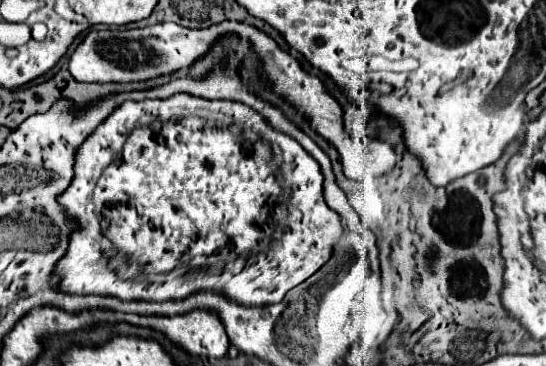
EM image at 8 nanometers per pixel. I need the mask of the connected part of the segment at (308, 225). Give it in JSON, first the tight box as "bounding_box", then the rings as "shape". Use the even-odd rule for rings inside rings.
{"bounding_box":[55,92,347,316],"shape":[[[183,92],[173,94],[171,98],[165,98],[165,100],[141,100],[141,102],[127,100],[119,104],[109,114],[109,118],[83,140],[83,144],[75,152],[73,172],[75,174],[73,174],[69,188],[57,198],[57,202],[63,208],[65,220],[73,222],[75,228],[69,234],[69,246],[67,246],[65,256],[55,266],[55,274],[59,276],[59,290],[67,294],[67,298],[63,298],[63,302],[59,302],[57,308],[67,310],[71,314],[77,314],[79,310],[101,308],[101,310],[113,310],[113,312],[139,314],[139,316],[183,316],[201,308],[201,306],[195,306],[195,302],[183,300],[199,290],[215,290],[217,294],[223,294],[225,298],[241,306],[249,306],[249,308],[277,304],[287,296],[289,290],[305,282],[331,258],[335,242],[341,240],[347,232],[343,226],[343,218],[339,218],[339,214],[331,210],[323,198],[323,175],[318,162],[296,140],[275,130],[259,112],[233,100],[205,100],[205,98],[183,94]],[[121,262],[127,262],[127,266],[137,266],[139,270],[131,274],[123,272],[123,268],[127,266],[123,266]],[[85,294],[113,296],[113,298],[103,298],[103,306],[97,306],[95,296],[85,296]]]}

